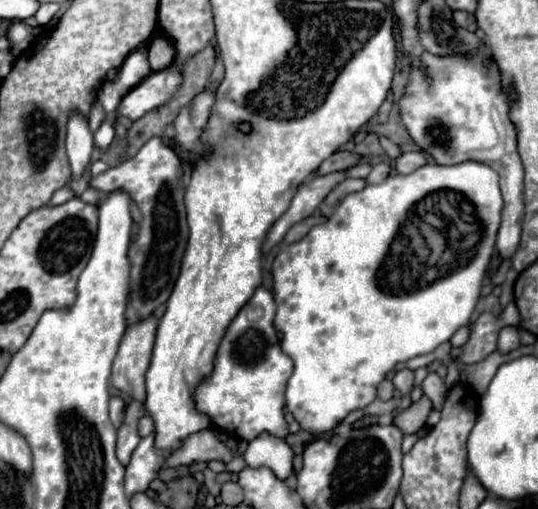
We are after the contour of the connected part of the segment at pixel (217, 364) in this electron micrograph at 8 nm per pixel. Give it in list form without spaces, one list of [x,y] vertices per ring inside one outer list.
[[[258,286],[220,340],[212,372],[194,390],[196,410],[206,414],[216,430],[248,442],[264,430],[280,438],[288,436],[288,422],[284,420],[284,390],[294,366],[280,348],[274,314],[276,304],[272,292]]]

